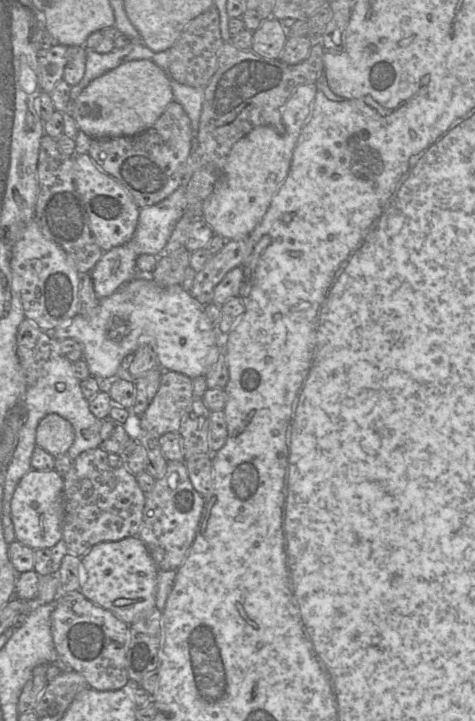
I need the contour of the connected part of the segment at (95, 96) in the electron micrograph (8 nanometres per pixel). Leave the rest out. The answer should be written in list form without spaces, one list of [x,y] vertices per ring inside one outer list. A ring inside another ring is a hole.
[[[133,60],[94,79],[75,100],[70,101],[67,112],[79,130],[92,138],[133,137],[152,127],[173,99],[170,77],[163,69],[150,60]]]

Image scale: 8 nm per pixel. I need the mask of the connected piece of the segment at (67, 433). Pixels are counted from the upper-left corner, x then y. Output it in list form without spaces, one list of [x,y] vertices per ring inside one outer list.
[[[48,414],[40,420],[36,429],[36,446],[53,457],[67,454],[75,439],[72,424],[58,414]]]

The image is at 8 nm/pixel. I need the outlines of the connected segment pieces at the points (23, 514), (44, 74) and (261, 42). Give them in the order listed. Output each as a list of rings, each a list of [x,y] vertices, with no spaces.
[[[31,469],[19,481],[10,504],[16,541],[36,549],[51,549],[62,539],[64,481],[55,471]]]
[[[56,43],[44,56],[38,57],[39,82],[42,91],[50,94],[55,85],[63,79],[67,51],[68,46]]]
[[[278,19],[265,20],[253,33],[252,51],[265,58],[278,59],[288,39]]]

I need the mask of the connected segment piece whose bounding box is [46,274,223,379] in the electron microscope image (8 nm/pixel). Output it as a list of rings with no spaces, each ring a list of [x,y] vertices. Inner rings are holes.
[[[152,274],[149,277],[134,277],[108,297],[99,299],[97,307],[89,317],[77,314],[65,327],[57,327],[46,332],[52,339],[71,338],[84,345],[84,360],[91,376],[104,379],[115,379],[116,374],[125,357],[134,354],[142,345],[149,345],[157,354],[159,366],[162,370],[171,370],[182,373],[193,379],[205,376],[208,369],[214,364],[221,348],[221,335],[217,327],[212,326],[205,315],[204,306],[195,300],[181,285],[163,288],[157,285]]]

